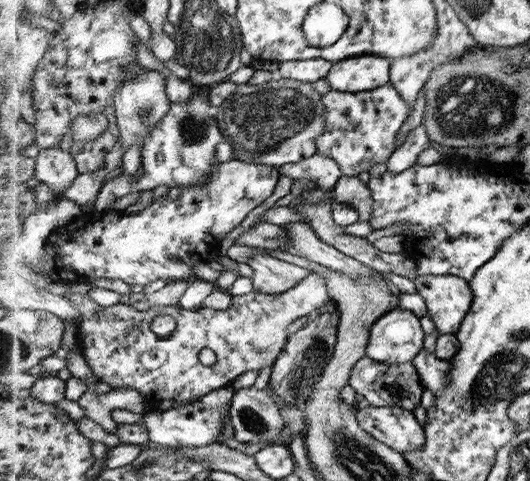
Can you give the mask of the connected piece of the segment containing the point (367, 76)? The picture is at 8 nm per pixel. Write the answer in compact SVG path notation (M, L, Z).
M358 55L342 59L325 76L332 90L362 92L384 86L390 76L392 60L380 55Z

